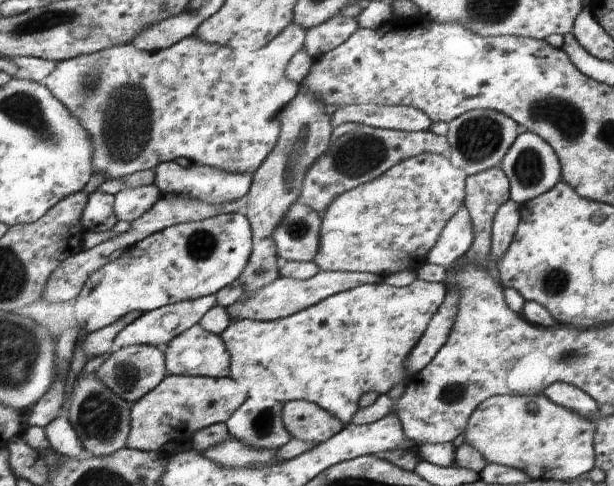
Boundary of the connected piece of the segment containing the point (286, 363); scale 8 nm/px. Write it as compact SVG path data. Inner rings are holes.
M415 280L408 286L395 287L389 284L363 284L362 286L354 287L353 289L339 292L329 298L325 298L322 302L316 303L314 306L308 307L306 310L301 310L298 314L287 316L283 319L271 320L262 322L259 320L231 320L225 331L220 335L226 342L226 347L230 352L230 374L229 378L234 379L235 383L242 385L249 397L269 398L282 404L291 400L305 400L319 404L319 407L325 408L328 412L335 414L346 426L351 422L351 418L357 413L358 401L361 395L368 391L376 391L378 395L387 394L388 391L399 382L410 377L406 373L406 358L409 353L421 341L425 331L427 331L432 318L439 311L442 303L446 299L446 291L449 288L445 283L428 282L427 280Z

